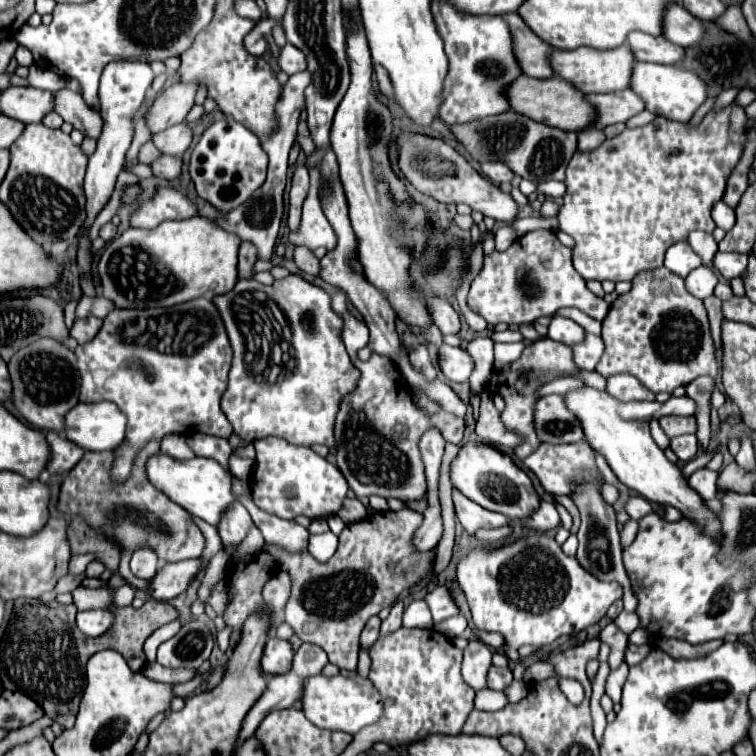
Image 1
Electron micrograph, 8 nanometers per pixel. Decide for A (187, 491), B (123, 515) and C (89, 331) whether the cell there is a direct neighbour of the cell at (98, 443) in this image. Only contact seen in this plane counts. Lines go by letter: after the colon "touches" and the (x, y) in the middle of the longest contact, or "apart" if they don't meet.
A: apart
B: touches (98, 451)
C: apart

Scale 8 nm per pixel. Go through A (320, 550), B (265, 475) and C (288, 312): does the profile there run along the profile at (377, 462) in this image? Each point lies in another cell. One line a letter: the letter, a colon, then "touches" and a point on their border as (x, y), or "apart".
A: apart
B: touches (343, 475)
C: touches (350, 362)

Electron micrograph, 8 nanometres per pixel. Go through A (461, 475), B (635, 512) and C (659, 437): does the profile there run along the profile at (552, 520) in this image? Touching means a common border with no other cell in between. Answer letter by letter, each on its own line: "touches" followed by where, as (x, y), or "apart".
A: touches (534, 511)
B: apart
C: apart

